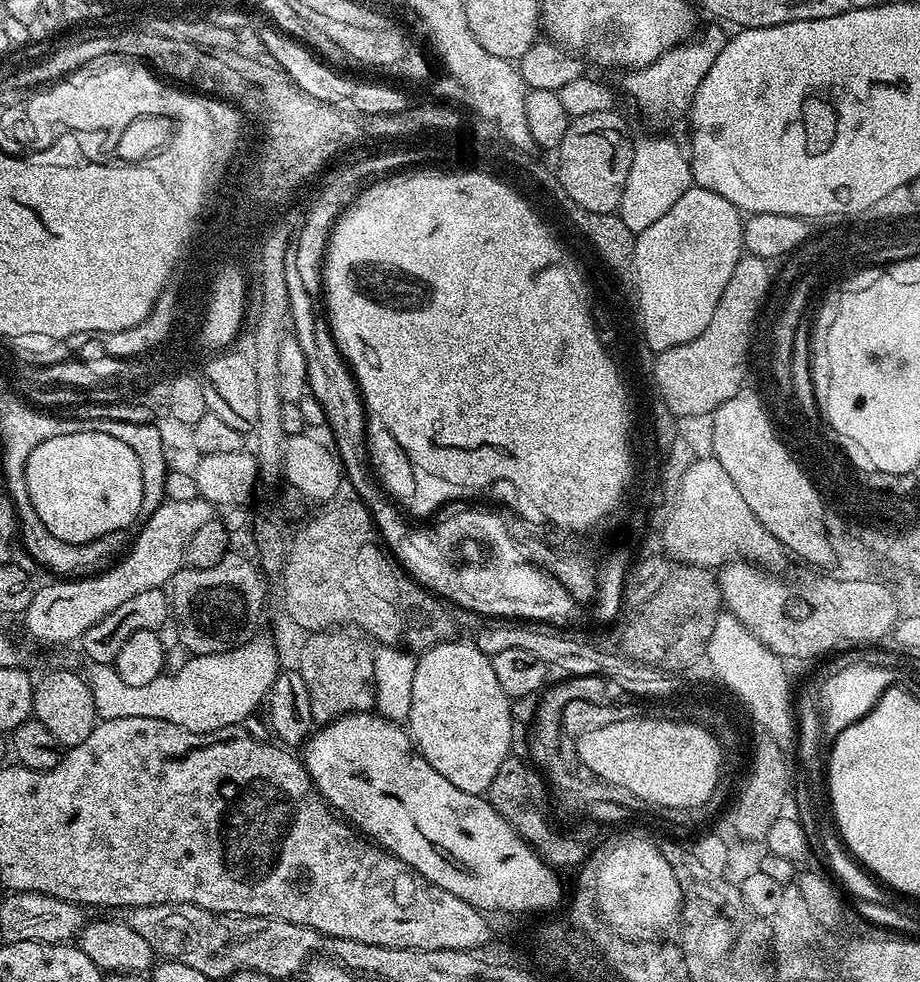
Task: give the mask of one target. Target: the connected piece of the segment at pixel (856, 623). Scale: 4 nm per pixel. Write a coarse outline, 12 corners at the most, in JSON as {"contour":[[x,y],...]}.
{"contour":[[718,572],[723,607],[778,656],[876,646],[896,627],[876,580]]}

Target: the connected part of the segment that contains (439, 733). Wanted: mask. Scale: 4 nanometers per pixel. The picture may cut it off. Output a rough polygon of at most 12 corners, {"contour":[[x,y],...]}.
{"contour":[[475,643],[419,653],[406,728],[446,782],[487,793],[511,703]]}

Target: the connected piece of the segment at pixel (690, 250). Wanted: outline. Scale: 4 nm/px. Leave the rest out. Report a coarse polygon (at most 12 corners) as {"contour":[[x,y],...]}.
{"contour":[[693,186],[635,237],[653,353],[706,330],[745,251],[740,209]]}

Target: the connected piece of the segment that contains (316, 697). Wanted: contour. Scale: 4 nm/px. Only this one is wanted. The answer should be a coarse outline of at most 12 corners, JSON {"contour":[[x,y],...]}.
{"contour":[[342,630],[300,650],[313,723],[375,707],[373,658]]}

